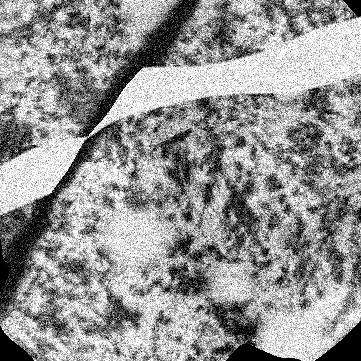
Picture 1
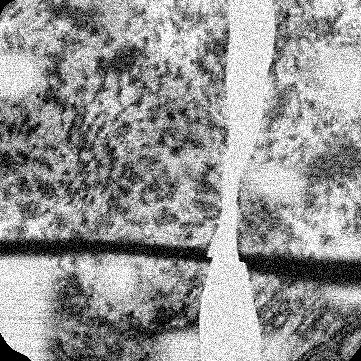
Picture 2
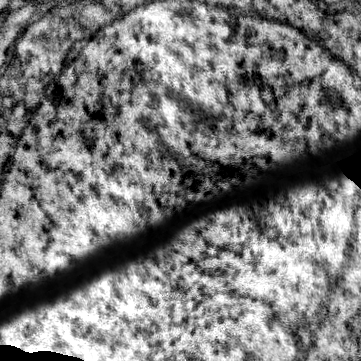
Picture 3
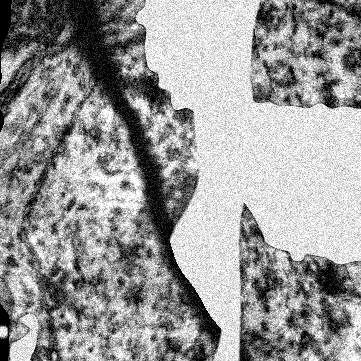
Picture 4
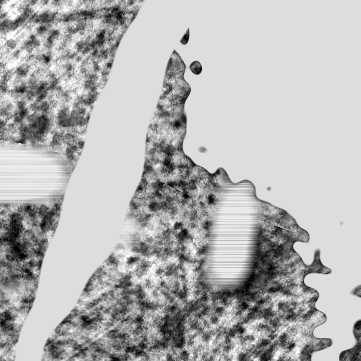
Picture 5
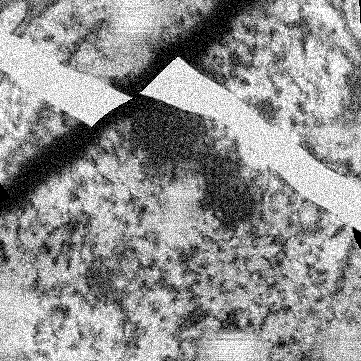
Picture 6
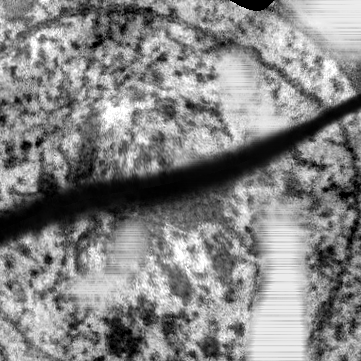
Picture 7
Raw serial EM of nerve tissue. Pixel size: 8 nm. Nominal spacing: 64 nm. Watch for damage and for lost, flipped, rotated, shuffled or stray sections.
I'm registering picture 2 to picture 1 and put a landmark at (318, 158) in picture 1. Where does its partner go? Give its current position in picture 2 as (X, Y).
(16, 200)

